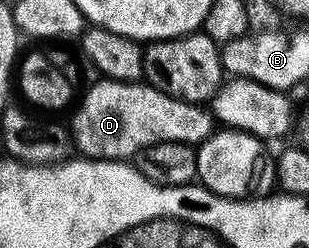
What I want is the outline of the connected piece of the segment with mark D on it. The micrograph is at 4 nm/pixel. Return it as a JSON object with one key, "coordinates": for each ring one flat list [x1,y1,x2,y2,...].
{"coordinates":[[99,79,99,84,94,84,86,92,86,97,82,100,82,105,78,108,78,113,74,116,74,124,72,123,72,135,77,151,83,157,91,160,116,160,119,162,129,161,131,158,138,155,142,149,152,146,156,142,184,142,185,144,193,144,195,146,207,140,216,131,216,121,209,111,205,112,205,107,202,104,190,104,187,100,177,100,175,96,170,96,167,92,160,91,159,88,150,87,149,83,139,82,136,84,122,84,118,80]]}

